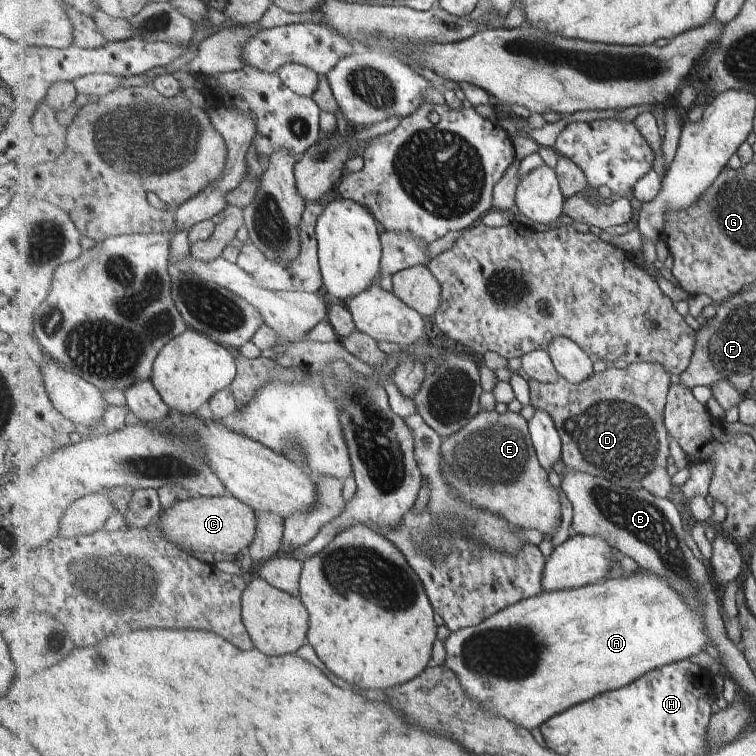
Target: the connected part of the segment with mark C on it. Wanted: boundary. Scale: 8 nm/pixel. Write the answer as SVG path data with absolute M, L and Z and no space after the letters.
M231 494L220 497L191 497L188 500L175 502L171 508L163 510L157 526L162 528L163 537L175 546L182 544L193 552L223 554L225 558L236 559L241 550L250 548L257 534L257 512L248 504Z

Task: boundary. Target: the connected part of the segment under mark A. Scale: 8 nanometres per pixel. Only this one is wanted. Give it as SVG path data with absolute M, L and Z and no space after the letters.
M643 570L643 572L630 574L629 577L619 579L611 577L582 588L545 591L541 595L523 599L517 604L504 608L501 612L487 618L487 620L477 626L465 628L459 630L459 632L451 632L444 642L445 650L447 650L445 666L457 674L459 682L463 684L465 692L469 694L469 698L475 700L475 702L479 700L489 712L493 712L493 714L497 714L501 718L507 718L509 722L515 722L515 724L519 724L523 728L529 730L533 730L533 728L540 729L553 716L573 706L592 700L601 694L624 688L626 685L636 682L639 678L645 677L645 674L653 670L661 669L680 661L688 661L689 658L701 654L707 646L713 646L714 644L708 625L705 622L706 617L702 613L695 612L686 602L686 599L669 583L669 580L656 573L649 573Z

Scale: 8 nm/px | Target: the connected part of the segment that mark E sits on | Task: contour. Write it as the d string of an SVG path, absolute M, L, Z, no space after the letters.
M479 412L465 428L442 438L443 476L463 498L505 518L511 526L539 530L543 535L560 525L560 490L549 482L548 471L537 457L528 422L519 413Z

